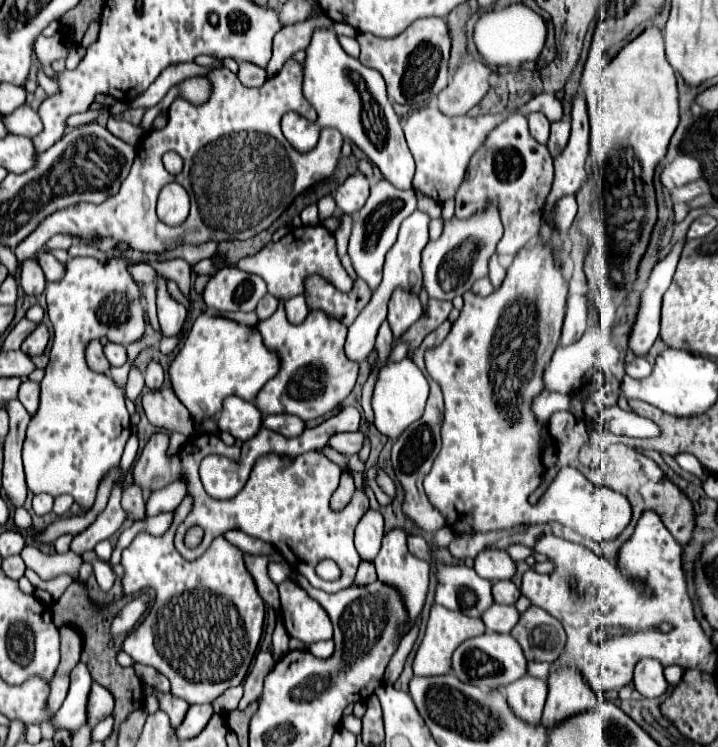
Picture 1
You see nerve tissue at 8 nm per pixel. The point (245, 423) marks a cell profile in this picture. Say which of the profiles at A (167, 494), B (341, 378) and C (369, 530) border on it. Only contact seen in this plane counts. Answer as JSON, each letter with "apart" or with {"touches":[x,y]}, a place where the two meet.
{"A":"apart","B":{"touches":[258,408]},"C":"apart"}

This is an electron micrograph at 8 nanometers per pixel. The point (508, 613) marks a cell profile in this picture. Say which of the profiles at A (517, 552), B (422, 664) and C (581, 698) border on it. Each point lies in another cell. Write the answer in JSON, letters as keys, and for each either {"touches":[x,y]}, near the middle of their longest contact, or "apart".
{"A":"apart","B":{"touches":[484,623]},"C":"apart"}

